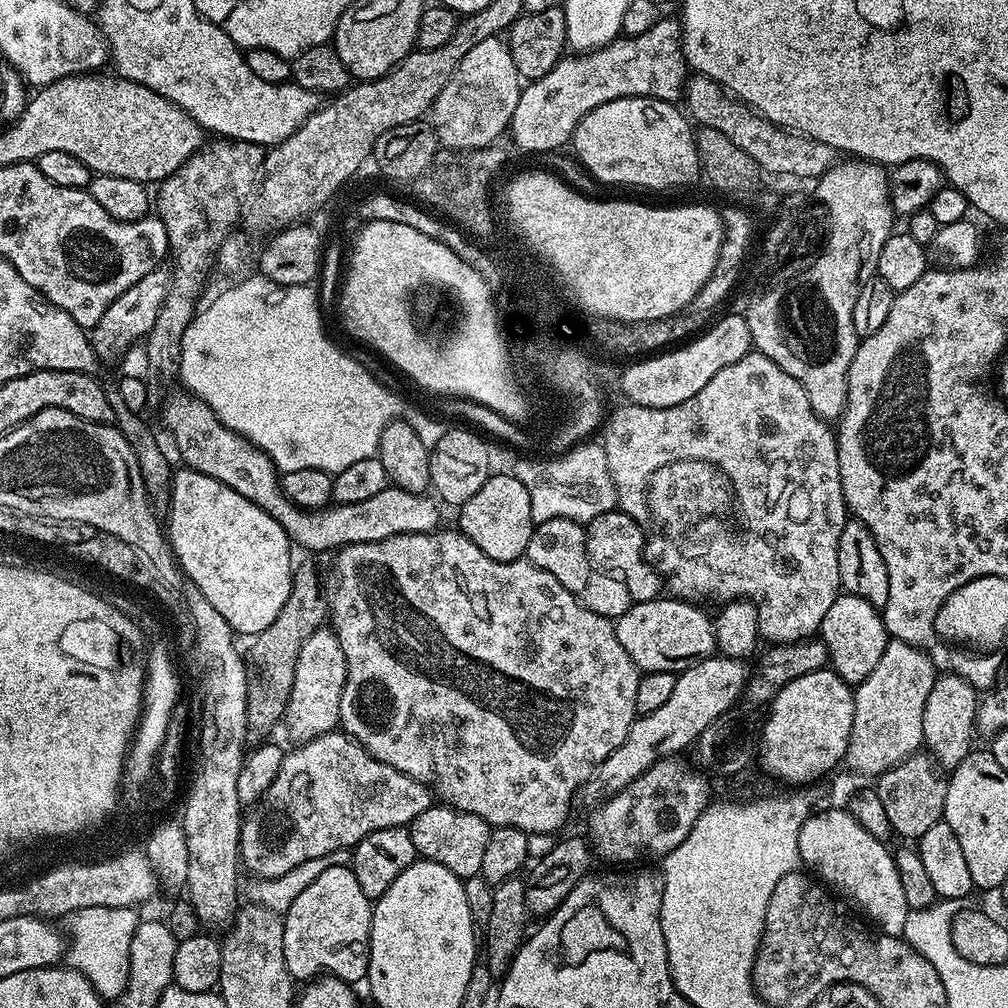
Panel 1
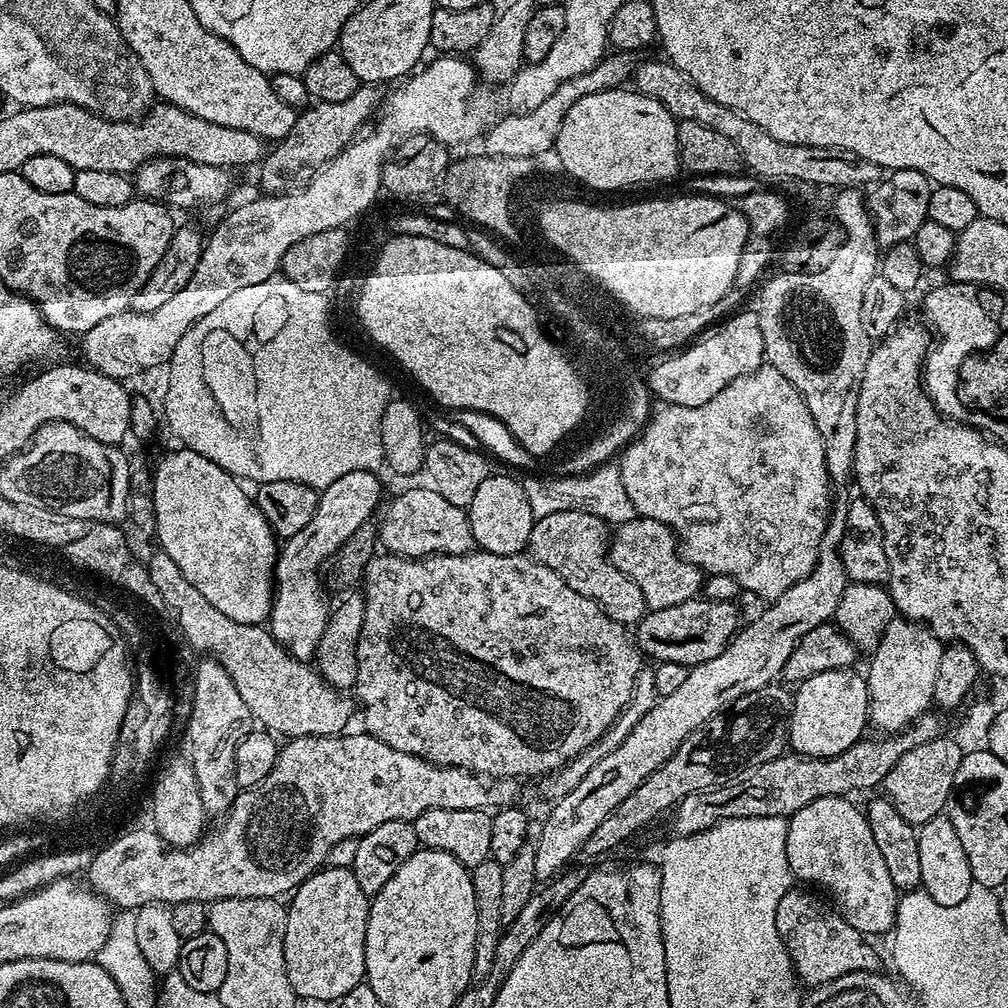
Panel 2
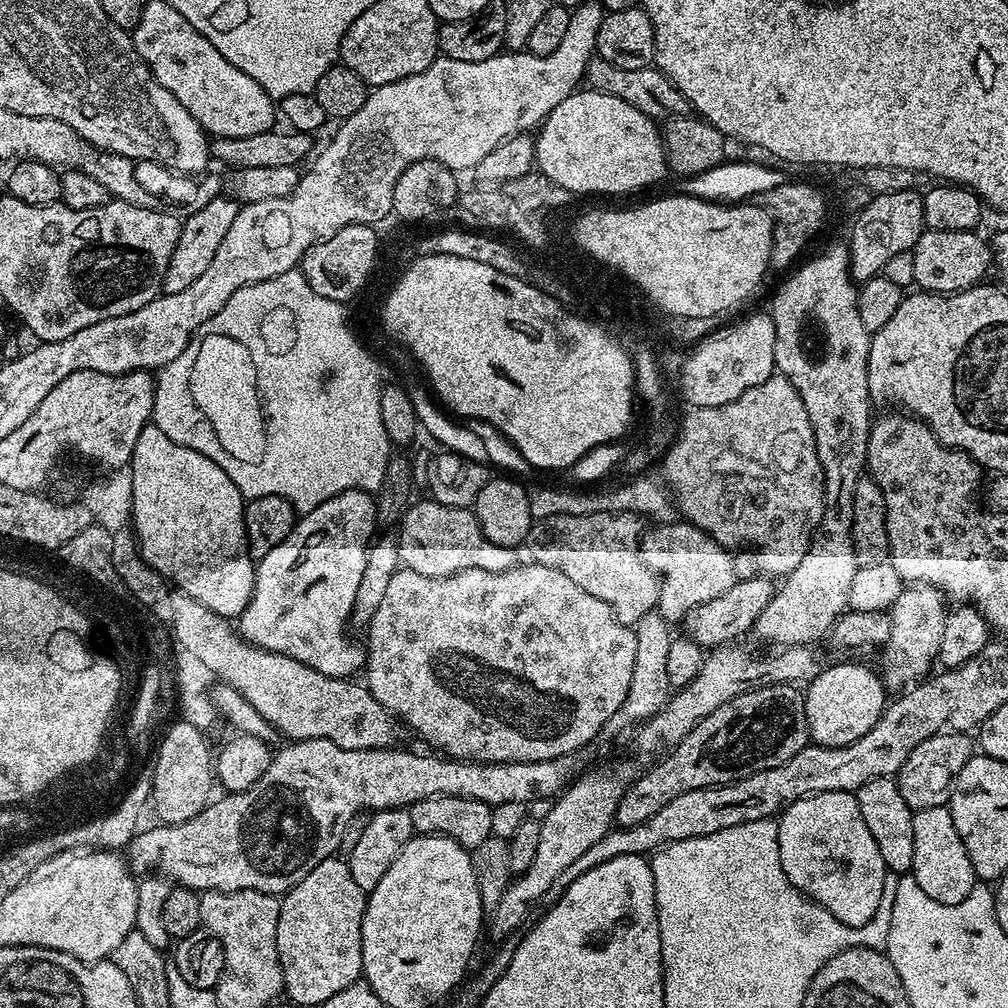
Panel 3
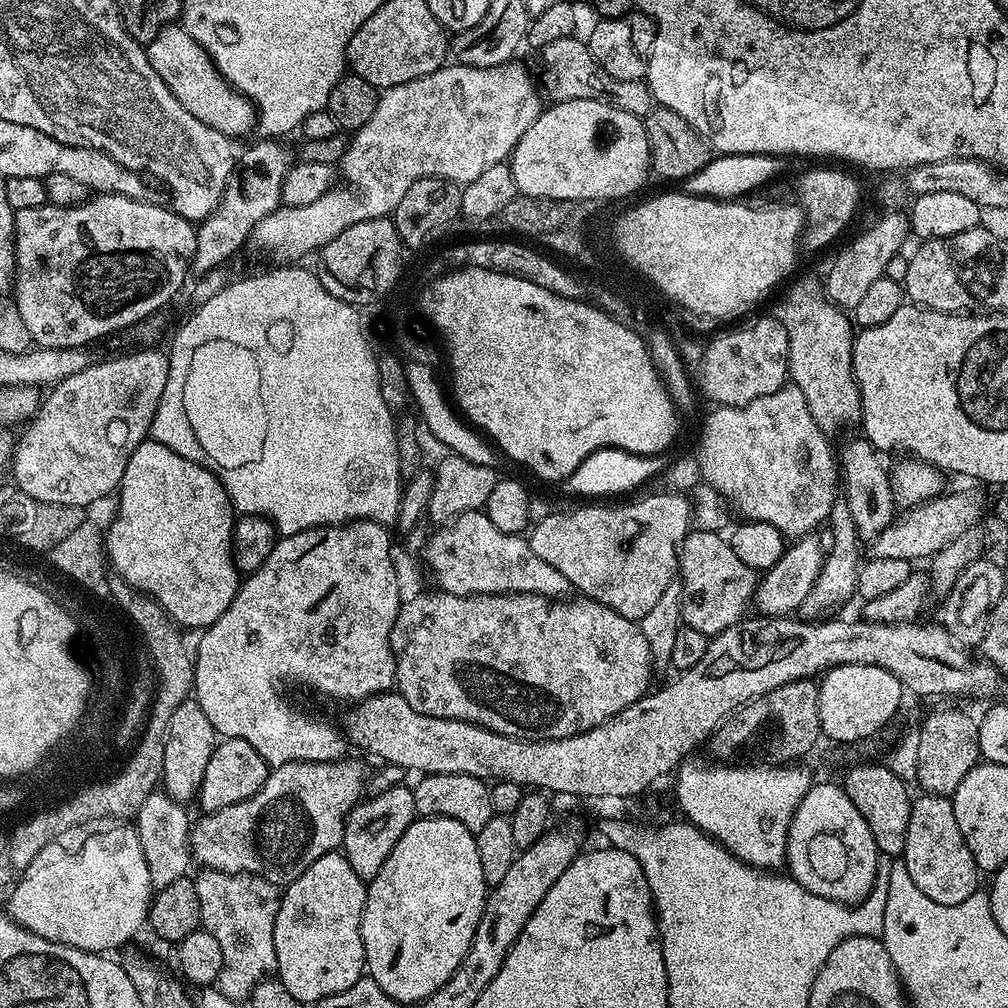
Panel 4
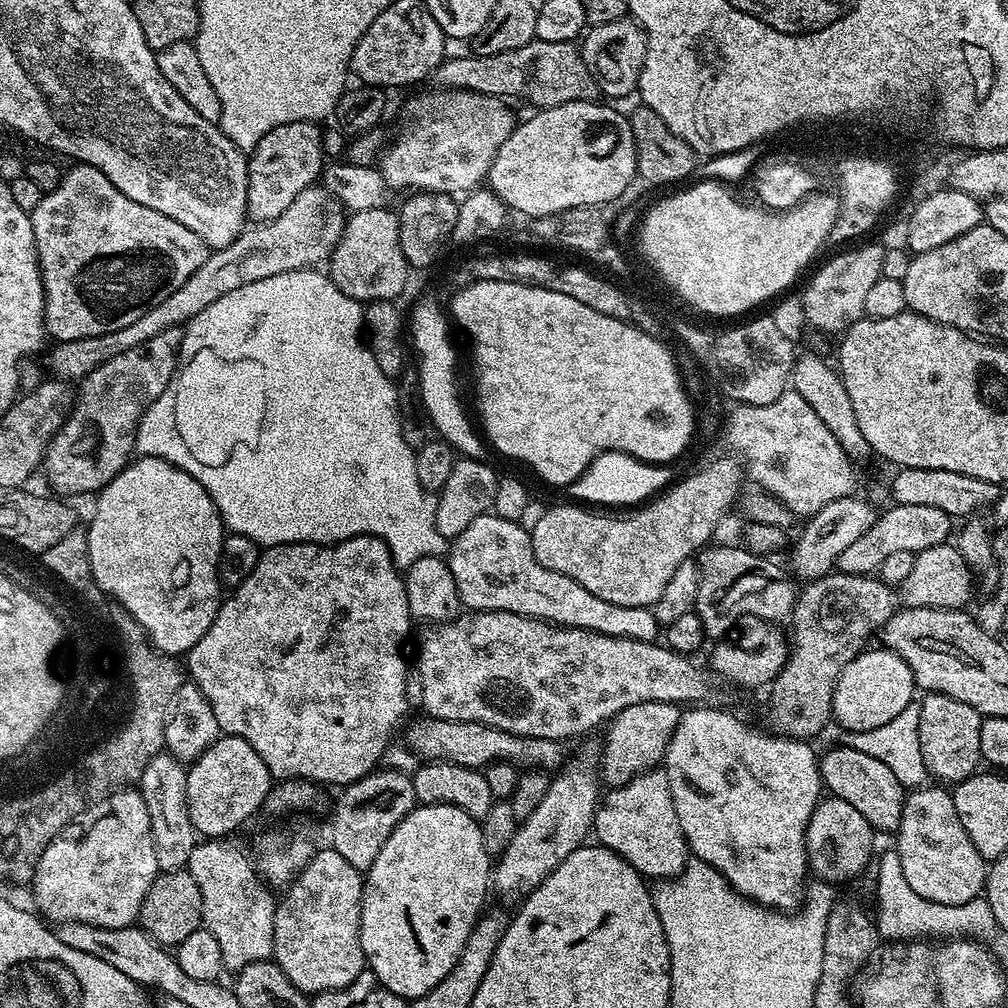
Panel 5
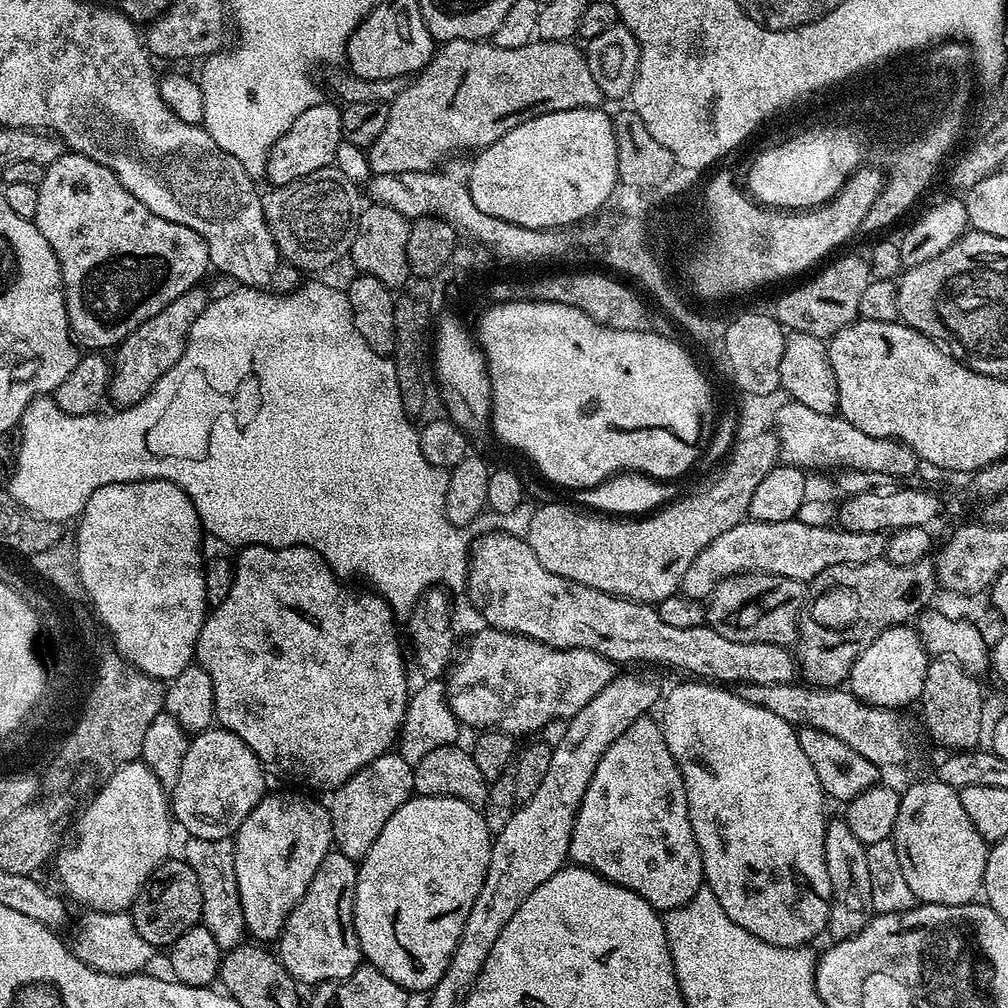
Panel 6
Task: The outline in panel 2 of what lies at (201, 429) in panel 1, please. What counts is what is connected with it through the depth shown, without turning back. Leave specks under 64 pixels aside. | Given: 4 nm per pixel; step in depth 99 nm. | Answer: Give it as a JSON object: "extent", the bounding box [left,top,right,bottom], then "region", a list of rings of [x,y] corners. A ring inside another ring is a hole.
{"extent":[379,486,473,556],"region":[[[422,486],[400,492],[383,509],[379,517],[379,547],[394,556],[453,556],[473,551],[472,531],[465,509],[446,502],[442,494]]]}

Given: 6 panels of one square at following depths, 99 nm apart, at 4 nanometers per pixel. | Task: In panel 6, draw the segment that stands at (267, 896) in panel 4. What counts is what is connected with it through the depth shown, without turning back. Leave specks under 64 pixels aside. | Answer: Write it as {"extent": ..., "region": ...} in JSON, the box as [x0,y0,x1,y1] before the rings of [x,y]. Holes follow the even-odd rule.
{"extent":[182,836,246,950],"region":[[[197,836],[185,839],[182,859],[198,874],[198,886],[202,886],[202,926],[214,934],[214,942],[222,950],[238,946],[246,936],[244,915],[238,894],[238,878],[234,874],[236,845],[231,839],[211,840]]]}

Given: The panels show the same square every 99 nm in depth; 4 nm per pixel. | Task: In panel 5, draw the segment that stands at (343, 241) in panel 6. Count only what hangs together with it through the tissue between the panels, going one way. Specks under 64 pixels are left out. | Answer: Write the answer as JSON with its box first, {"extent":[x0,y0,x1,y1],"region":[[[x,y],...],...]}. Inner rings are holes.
{"extent":[48,186,346,382],"region":[[[313,186],[302,190],[282,214],[272,220],[245,227],[234,242],[225,248],[209,251],[206,262],[190,274],[190,278],[170,298],[162,298],[158,306],[146,310],[142,318],[122,326],[122,330],[110,330],[110,334],[94,334],[94,338],[74,338],[53,343],[52,353],[48,356],[48,368],[58,380],[79,382],[90,375],[102,362],[110,362],[114,354],[123,354],[133,346],[142,346],[150,338],[171,328],[180,328],[192,320],[206,306],[218,302],[222,294],[238,290],[238,286],[250,286],[262,278],[274,278],[287,272],[300,272],[304,268],[315,269],[331,257],[333,250],[344,233],[346,209],[323,186]],[[256,227],[256,228],[252,228]],[[321,263],[321,264],[320,264]],[[320,264],[320,265],[316,265]]]}

